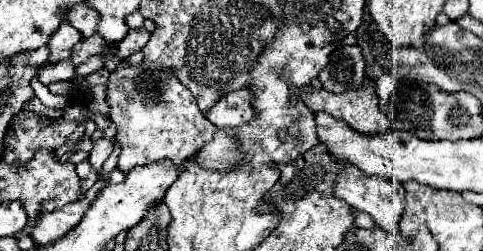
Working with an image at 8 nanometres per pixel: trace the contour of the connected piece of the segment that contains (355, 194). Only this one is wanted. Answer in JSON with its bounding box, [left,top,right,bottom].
[335,161,405,231]

